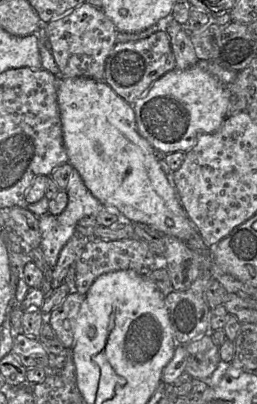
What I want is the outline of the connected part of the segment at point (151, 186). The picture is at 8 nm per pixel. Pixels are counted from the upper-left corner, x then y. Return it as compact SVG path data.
M60 77L57 102L68 163L77 170L85 186L103 206L117 211L121 219L144 223L183 242L199 237L198 229L184 210L172 181L163 170L161 161L155 156L155 149L140 135L131 104L106 82L85 77Z

